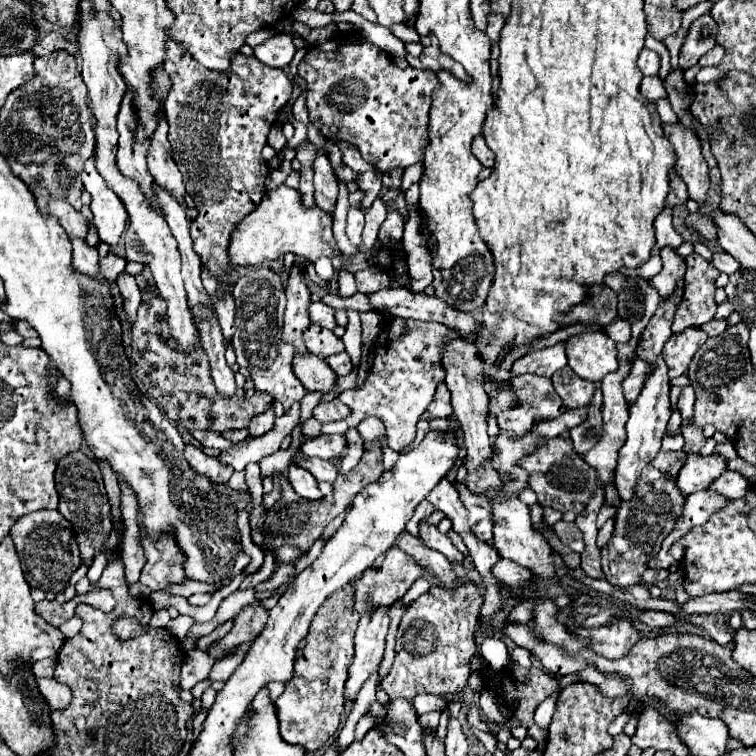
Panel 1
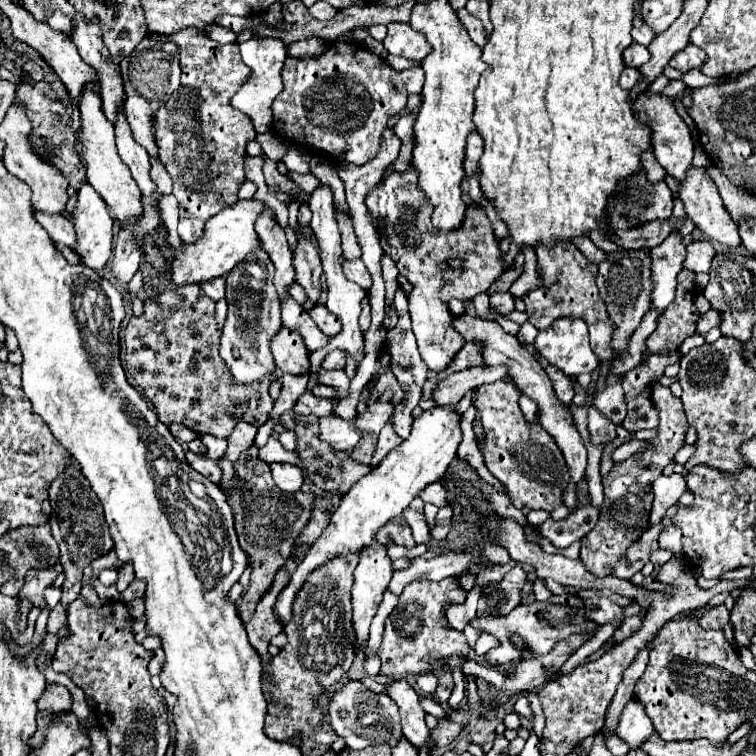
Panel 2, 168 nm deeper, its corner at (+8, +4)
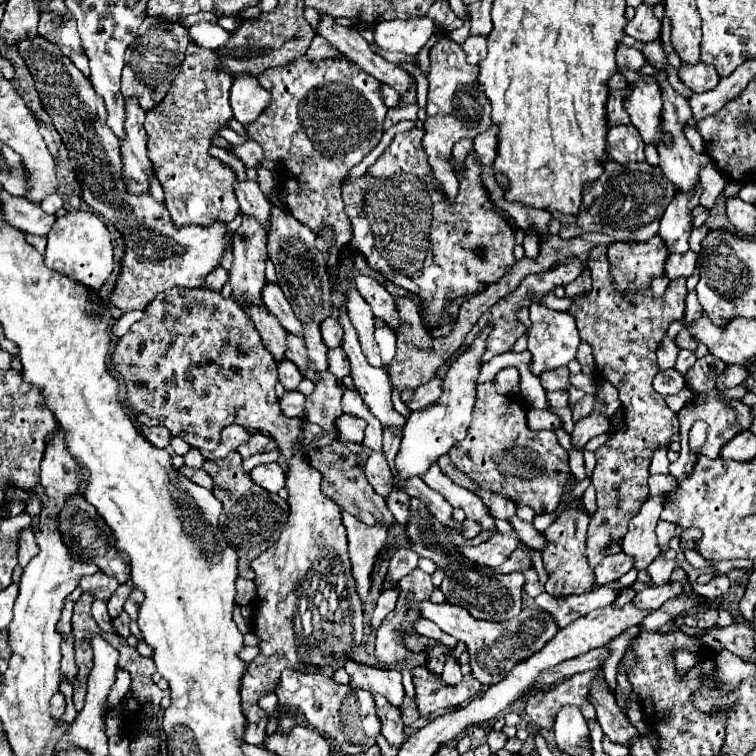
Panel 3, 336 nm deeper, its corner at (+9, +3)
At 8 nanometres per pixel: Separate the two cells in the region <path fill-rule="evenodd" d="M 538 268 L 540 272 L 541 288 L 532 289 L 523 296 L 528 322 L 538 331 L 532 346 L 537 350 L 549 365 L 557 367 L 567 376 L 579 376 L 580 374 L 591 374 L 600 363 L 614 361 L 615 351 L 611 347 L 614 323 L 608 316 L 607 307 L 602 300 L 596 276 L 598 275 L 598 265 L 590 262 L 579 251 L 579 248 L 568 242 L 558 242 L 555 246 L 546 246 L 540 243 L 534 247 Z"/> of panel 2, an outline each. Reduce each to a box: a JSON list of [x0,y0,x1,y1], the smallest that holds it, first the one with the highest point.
[[523,242,615,363],[532,316,600,376]]

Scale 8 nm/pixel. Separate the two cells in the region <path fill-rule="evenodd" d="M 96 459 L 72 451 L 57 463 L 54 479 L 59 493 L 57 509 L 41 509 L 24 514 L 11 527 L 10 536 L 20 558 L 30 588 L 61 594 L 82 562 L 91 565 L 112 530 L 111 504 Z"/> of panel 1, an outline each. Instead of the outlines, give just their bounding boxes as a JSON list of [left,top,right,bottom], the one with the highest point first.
[[54,451,112,565],[10,509,83,594]]

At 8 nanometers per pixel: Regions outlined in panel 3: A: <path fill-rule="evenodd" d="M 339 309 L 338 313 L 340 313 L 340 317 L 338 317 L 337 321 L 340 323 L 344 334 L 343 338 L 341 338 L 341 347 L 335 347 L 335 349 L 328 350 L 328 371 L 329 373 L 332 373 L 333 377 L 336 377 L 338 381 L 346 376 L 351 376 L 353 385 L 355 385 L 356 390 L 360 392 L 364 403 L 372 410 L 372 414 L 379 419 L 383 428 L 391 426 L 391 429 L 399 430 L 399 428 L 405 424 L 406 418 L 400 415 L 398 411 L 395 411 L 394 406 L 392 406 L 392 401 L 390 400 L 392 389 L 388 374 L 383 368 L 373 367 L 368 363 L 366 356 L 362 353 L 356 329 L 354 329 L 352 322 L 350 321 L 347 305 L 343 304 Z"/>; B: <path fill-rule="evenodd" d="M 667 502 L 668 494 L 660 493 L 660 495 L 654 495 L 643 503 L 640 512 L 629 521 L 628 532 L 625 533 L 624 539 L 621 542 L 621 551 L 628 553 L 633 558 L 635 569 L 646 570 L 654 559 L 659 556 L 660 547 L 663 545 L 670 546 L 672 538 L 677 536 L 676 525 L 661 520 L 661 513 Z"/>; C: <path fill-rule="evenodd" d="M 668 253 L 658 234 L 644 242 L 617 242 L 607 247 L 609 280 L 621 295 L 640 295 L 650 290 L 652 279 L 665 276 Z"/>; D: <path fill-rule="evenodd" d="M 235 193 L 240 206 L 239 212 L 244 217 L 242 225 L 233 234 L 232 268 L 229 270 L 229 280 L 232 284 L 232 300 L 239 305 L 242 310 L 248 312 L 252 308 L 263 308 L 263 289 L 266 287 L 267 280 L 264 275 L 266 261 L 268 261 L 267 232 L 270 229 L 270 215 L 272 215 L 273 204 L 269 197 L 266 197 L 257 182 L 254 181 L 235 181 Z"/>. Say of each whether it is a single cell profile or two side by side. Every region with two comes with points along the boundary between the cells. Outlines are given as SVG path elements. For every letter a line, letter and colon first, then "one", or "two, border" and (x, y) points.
A: two, border (340, 348), (349, 360), (349, 375)
B: two, border (660, 519), (654, 530), (659, 547)
C: one
D: two, border (244, 216), (255, 219), (266, 232)

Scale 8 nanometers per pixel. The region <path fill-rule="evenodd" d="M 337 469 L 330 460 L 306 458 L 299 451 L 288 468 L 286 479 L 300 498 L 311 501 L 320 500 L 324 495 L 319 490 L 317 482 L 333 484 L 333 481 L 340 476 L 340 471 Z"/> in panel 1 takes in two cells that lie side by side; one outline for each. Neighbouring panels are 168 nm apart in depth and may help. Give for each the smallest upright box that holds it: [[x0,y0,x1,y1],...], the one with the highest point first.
[[293,451,340,484],[286,463,324,500]]

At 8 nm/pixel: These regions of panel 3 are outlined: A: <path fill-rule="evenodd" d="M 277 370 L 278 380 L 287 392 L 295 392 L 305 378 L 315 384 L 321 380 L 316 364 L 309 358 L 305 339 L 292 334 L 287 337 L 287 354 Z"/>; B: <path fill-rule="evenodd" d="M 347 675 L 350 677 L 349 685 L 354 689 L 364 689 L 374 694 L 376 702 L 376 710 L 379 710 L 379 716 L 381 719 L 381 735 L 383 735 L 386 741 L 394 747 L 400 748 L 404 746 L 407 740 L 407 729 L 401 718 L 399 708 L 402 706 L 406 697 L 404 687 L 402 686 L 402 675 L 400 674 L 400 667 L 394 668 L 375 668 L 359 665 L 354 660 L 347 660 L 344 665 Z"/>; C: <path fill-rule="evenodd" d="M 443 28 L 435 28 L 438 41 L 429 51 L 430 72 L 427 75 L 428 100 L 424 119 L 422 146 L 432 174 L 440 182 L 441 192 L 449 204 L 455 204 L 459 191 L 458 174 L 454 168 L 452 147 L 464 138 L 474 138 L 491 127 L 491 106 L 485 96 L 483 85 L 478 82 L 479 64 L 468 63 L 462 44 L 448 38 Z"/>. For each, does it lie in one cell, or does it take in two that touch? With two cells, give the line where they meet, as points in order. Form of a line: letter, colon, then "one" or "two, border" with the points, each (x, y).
A: two, border (284, 358), (288, 358), (304, 378)
B: two, border (374, 694), (379, 694), (394, 707), (398, 708)
C: one

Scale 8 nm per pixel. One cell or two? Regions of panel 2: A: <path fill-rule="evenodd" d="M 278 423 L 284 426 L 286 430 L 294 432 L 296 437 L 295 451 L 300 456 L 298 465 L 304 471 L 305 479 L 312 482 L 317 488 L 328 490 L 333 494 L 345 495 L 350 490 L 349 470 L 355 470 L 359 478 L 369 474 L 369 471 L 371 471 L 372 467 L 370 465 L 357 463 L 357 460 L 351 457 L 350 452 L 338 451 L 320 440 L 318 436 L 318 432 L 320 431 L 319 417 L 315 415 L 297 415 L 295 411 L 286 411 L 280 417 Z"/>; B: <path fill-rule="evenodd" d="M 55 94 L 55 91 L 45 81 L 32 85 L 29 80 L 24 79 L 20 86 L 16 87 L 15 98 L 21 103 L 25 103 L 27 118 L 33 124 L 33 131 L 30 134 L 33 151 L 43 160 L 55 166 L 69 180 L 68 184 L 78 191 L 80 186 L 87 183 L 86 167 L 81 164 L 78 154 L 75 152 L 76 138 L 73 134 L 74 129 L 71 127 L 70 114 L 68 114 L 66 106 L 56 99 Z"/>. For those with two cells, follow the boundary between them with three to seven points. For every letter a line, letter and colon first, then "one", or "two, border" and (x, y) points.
A: one
B: one

